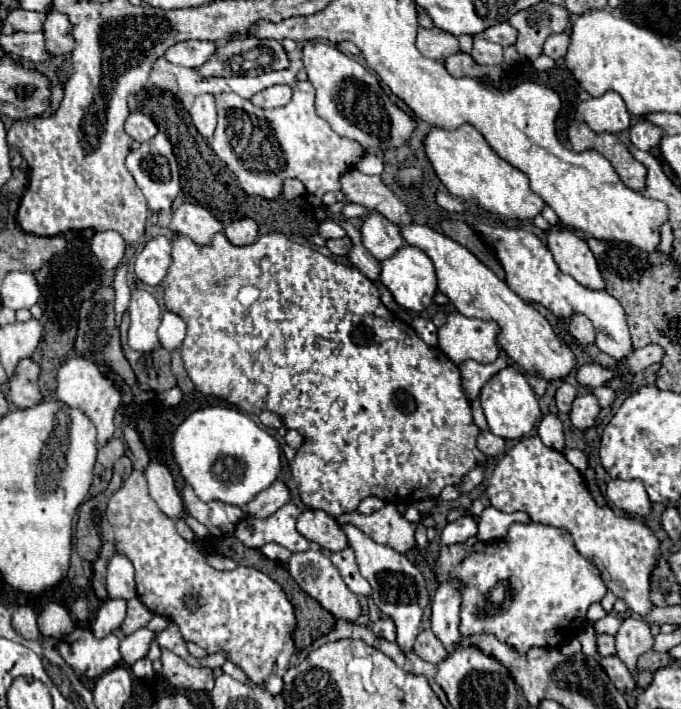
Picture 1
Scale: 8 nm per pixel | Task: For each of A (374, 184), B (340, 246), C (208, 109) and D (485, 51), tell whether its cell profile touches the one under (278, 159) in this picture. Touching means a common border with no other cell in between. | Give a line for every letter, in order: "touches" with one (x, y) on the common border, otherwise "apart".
A: touches (341, 176)
B: apart
C: touches (216, 114)
D: apart

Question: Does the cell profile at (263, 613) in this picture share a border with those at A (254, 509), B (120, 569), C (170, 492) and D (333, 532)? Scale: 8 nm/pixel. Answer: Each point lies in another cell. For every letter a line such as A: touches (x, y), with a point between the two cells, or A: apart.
A: apart
B: touches (133, 567)
C: touches (155, 500)
D: apart

